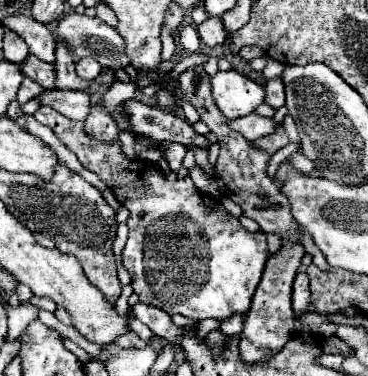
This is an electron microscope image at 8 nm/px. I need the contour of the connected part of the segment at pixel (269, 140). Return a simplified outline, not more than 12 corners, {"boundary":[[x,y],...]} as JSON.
{"boundary":[[278,129],[270,137],[252,141],[256,149],[274,155],[288,145],[288,135]]}

